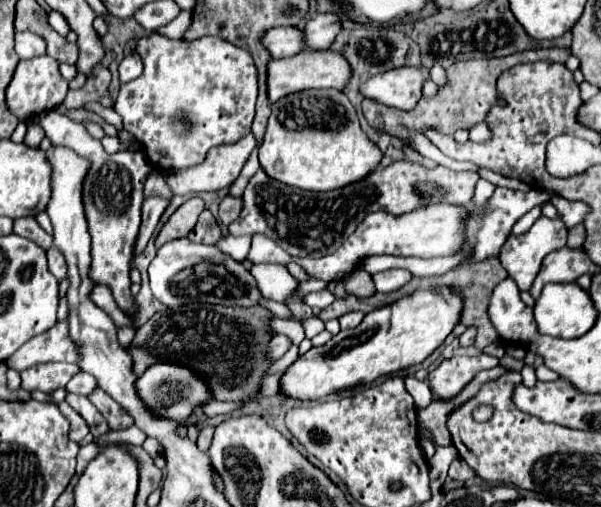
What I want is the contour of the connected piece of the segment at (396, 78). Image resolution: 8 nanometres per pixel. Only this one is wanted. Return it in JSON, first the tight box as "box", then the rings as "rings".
{"box":[359,68,425,110],"rings":[[[397,68],[369,78],[361,84],[359,92],[363,98],[371,98],[379,104],[399,110],[411,110],[421,98],[421,86],[425,78],[425,70]]]}

